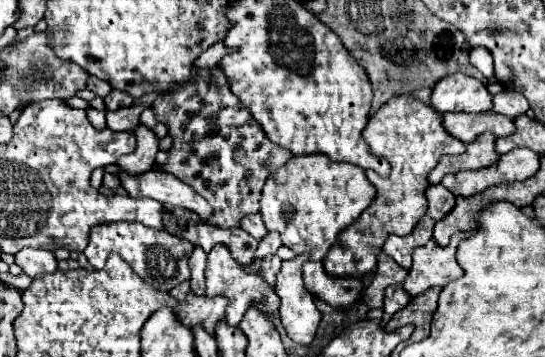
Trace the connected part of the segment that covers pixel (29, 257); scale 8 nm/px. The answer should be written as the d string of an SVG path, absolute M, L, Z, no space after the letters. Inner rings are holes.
M22 249L16 253L16 265L22 267L22 271L30 277L36 277L40 273L54 273L58 269L56 257L48 249Z

